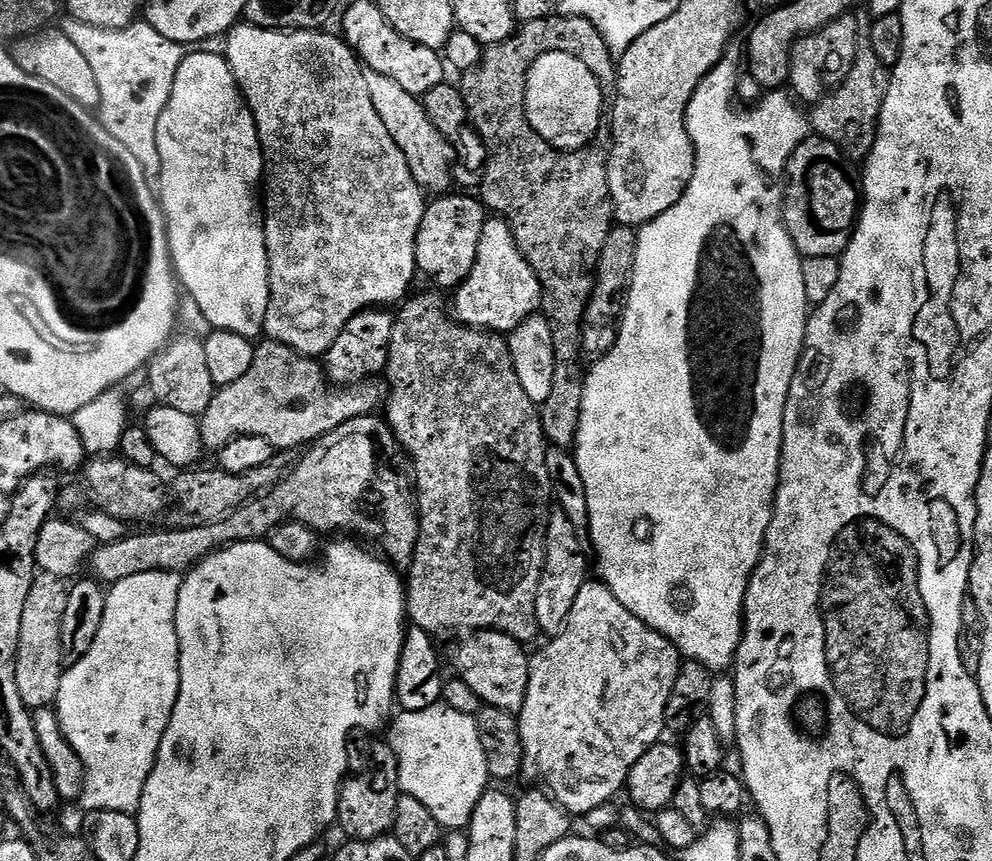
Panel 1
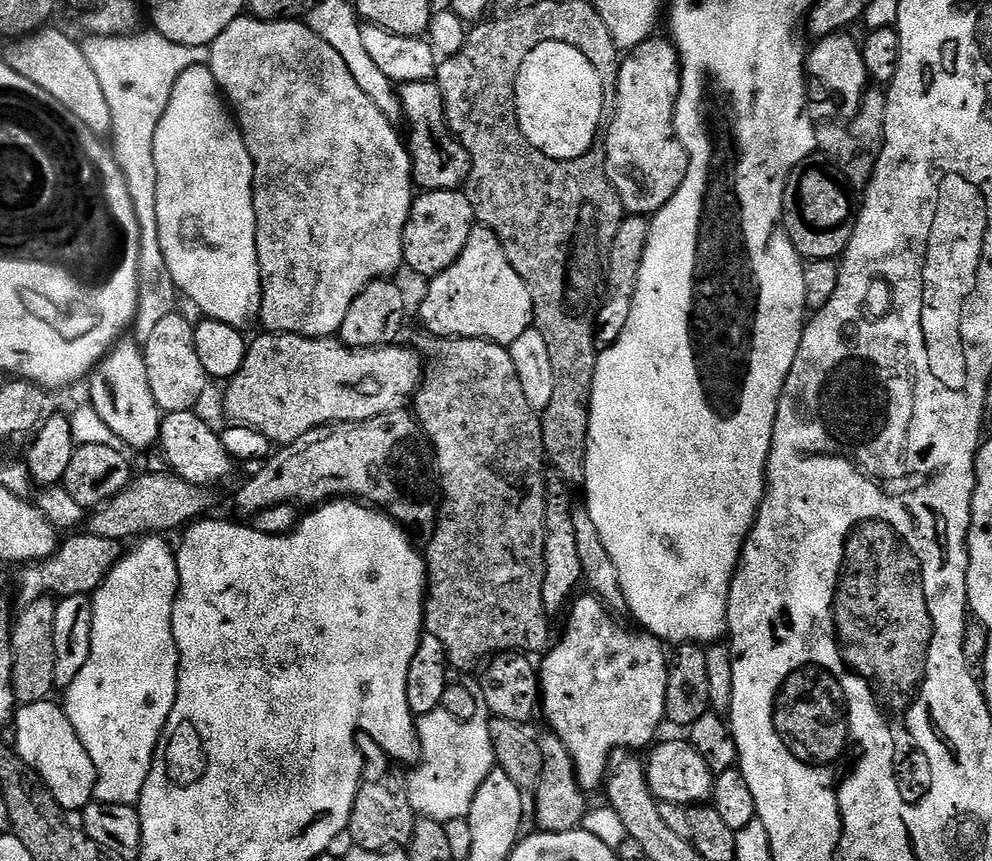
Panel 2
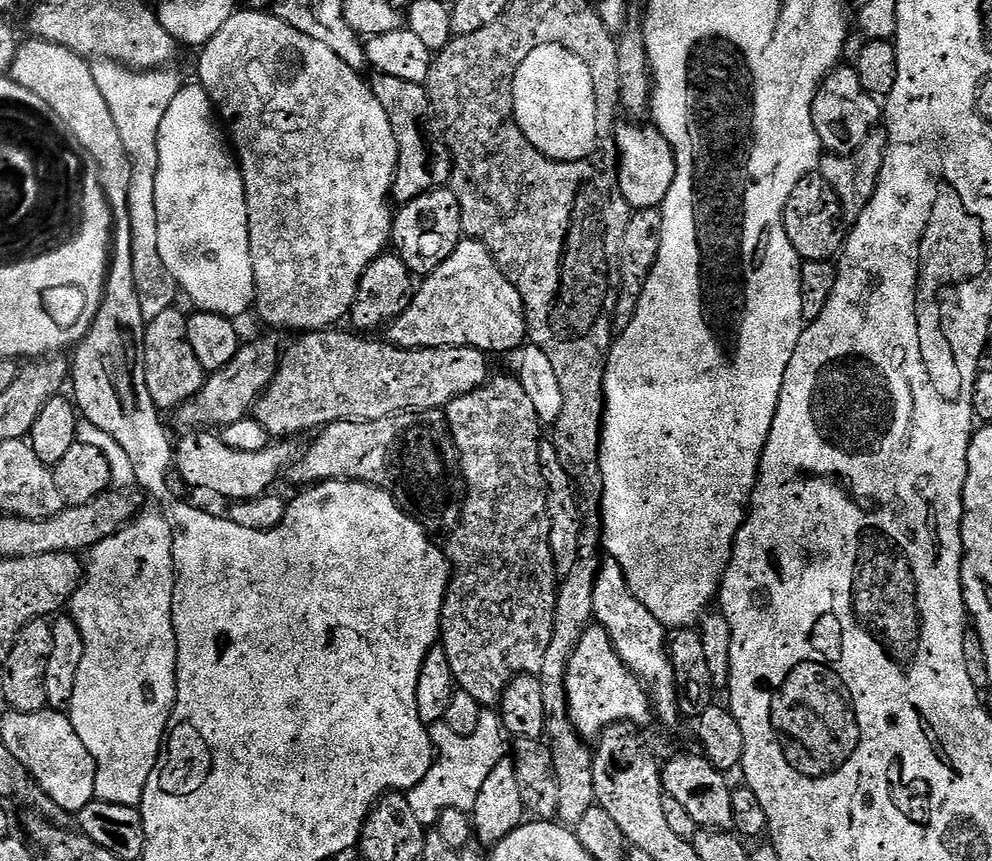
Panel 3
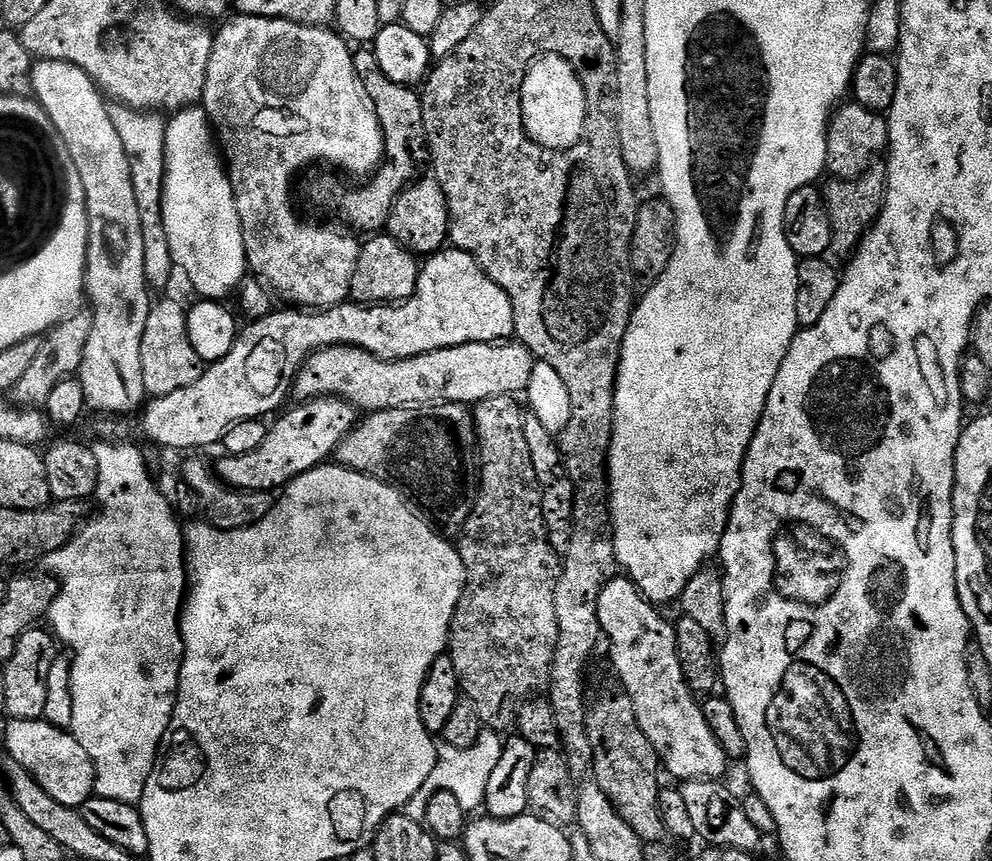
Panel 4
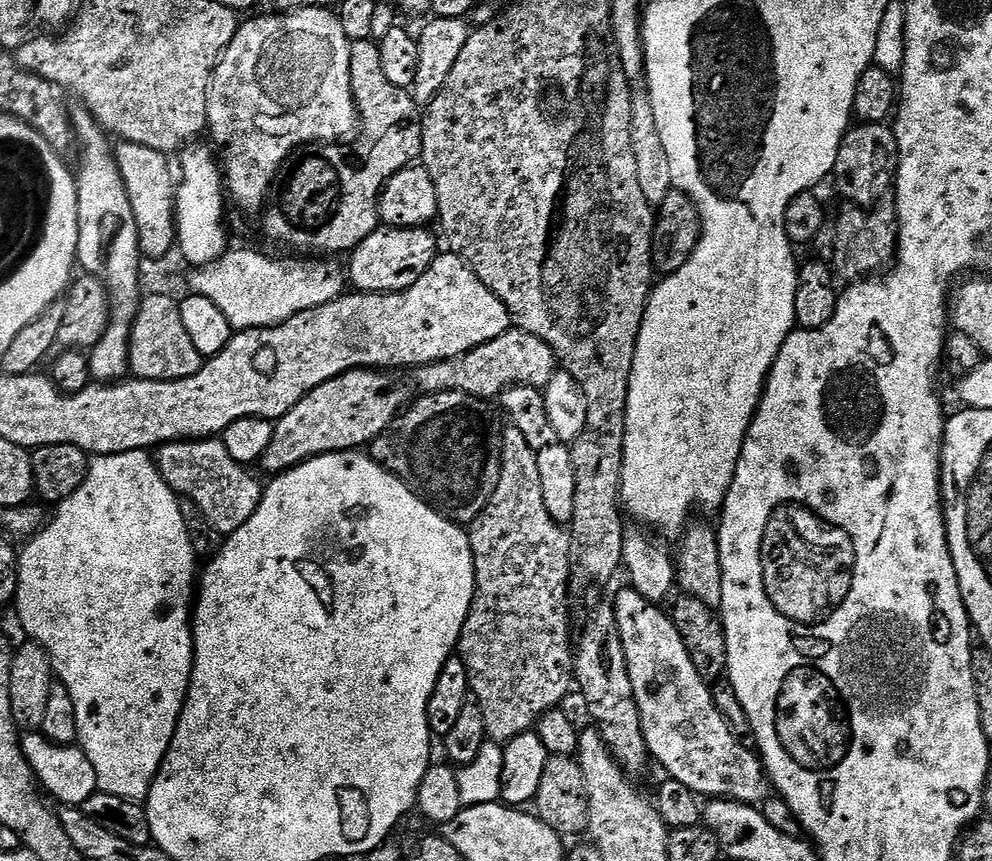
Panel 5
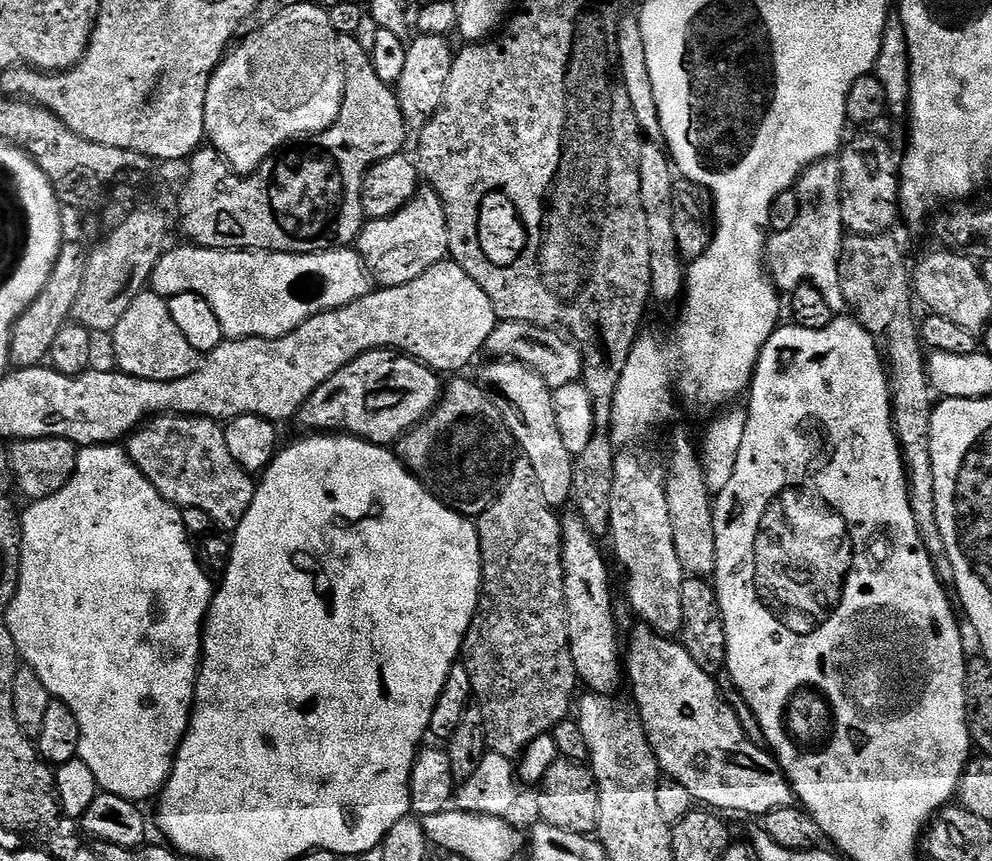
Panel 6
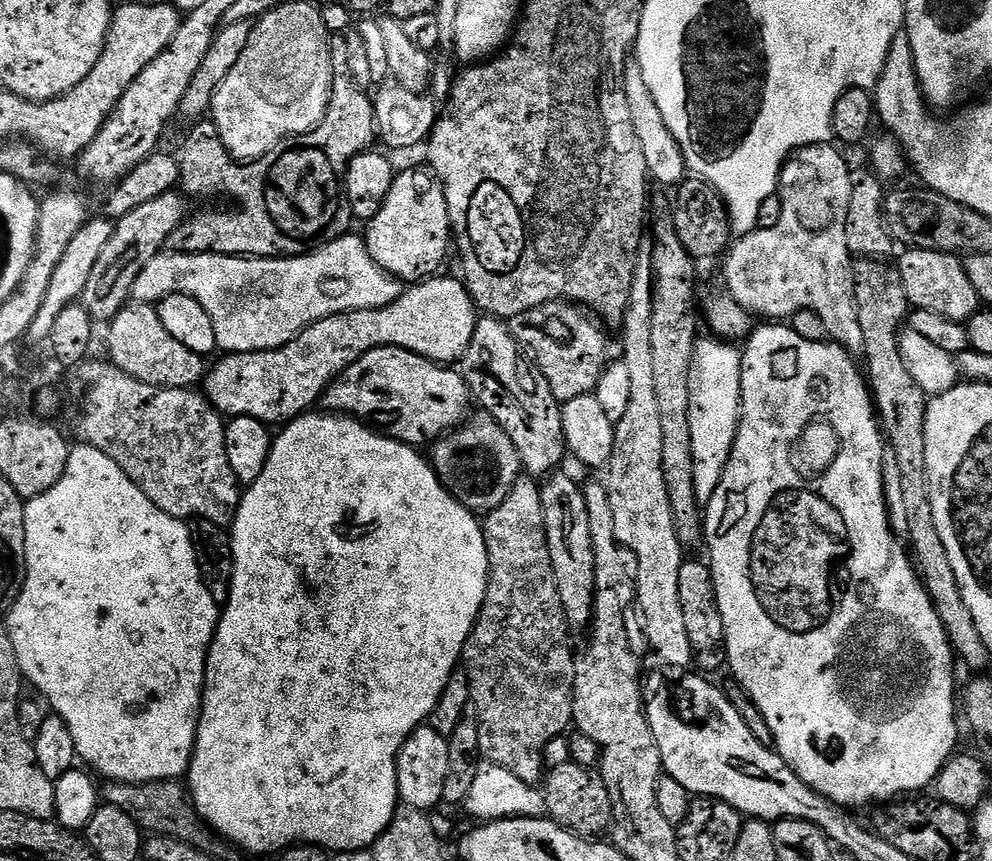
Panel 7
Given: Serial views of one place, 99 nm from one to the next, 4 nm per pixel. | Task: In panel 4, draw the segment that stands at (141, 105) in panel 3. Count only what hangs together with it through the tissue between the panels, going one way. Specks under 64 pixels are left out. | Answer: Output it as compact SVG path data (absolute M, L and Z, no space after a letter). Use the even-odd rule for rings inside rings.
M115 102L108 104L110 122L122 137L126 146L126 158L130 158L130 174L134 178L134 198L138 198L138 214L142 217L142 247L146 253L146 278L152 290L164 288L172 280L174 265L170 254L170 238L166 238L166 226L162 214L164 179L166 178L166 120L160 114L145 114Z

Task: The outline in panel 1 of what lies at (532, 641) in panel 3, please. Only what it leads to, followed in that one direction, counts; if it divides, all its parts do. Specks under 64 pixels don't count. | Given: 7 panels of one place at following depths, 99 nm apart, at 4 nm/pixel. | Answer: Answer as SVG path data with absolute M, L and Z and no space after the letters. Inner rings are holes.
M424 292L424 293L422 293L422 294L421 294L421 296L416 296L416 297L414 297L414 296L415 296L415 295L413 295L413 296L412 296L412 297L411 297L411 298L408 298L408 299L405 299L405 300L404 300L404 301L403 301L403 304L402 304L402 307L401 307L401 308L400 308L400 309L399 309L399 311L400 311L400 310L401 310L401 312L400 312L400 313L399 313L399 312L398 312L398 311L397 311L397 312L396 312L396 313L395 313L395 316L394 316L394 323L393 323L393 325L392 325L392 341L391 341L391 342L390 342L390 350L389 350L389 351L388 351L388 366L387 366L387 369L386 369L386 377L387 377L387 376L388 376L388 388L387 388L387 384L386 384L386 408L387 408L387 404L388 404L388 413L386 413L386 419L387 419L387 422L388 422L388 427L389 427L389 428L391 428L391 430L392 430L392 432L393 432L393 434L395 434L395 436L396 436L396 442L397 442L397 445L399 445L399 447L400 447L400 448L401 448L401 449L403 449L403 451L404 451L404 448L405 448L405 450L406 450L406 451L408 451L408 456L409 456L409 458L410 458L410 459L412 459L412 464L413 464L413 466L414 466L414 467L416 467L416 488L417 488L417 489L416 489L416 488L415 488L415 492L414 492L414 503L415 503L415 505L416 505L416 507L417 507L417 509L418 509L418 515L419 515L419 518L420 518L420 537L419 537L419 538L418 538L418 542L417 542L417 543L416 543L416 553L415 553L415 554L414 554L414 555L412 555L412 563L411 563L411 564L409 564L409 565L407 565L407 568L406 568L406 616L407 616L407 619L408 619L408 620L409 620L409 621L411 621L411 623L412 623L412 624L413 624L413 625L415 625L415 627L417 627L417 628L421 628L421 629L422 629L422 630L426 630L426 631L427 631L427 632L430 632L430 633L433 633L433 634L439 634L439 632L460 632L460 633L456 633L456 634L471 634L471 633L474 633L474 632L505 632L505 633L506 633L506 634L507 634L507 635L508 635L508 636L512 636L512 637L513 637L513 638L515 638L515 640L519 640L519 641L521 641L521 642L529 642L529 641L528 641L528 640L532 640L532 639L534 639L534 638L535 638L535 636L538 636L538 629L537 629L537 626L536 626L536 611L535 611L535 610L534 610L534 602L535 602L535 601L536 601L536 599L537 599L537 598L538 598L538 586L539 586L539 585L540 585L540 579L541 579L541 578L542 578L542 574L543 574L543 573L544 573L544 569L543 569L543 566L544 566L544 539L545 539L545 538L546 538L546 534L547 534L547 533L548 533L548 518L549 518L549 515L550 515L550 507L549 507L549 508L548 508L548 500L549 500L549 504L550 504L550 497L551 497L551 496L552 496L552 484L551 484L551 483L550 483L550 481L548 481L548 471L547 471L547 470L546 470L546 458L547 458L547 457L548 457L548 449L549 449L549 445L548 445L548 444L547 444L547 443L546 443L546 441L545 441L545 439L544 439L544 423L542 423L542 422L541 422L541 421L540 421L540 408L539 408L539 407L538 407L538 405L536 405L536 403L534 403L534 401L531 401L531 400L530 400L530 397L529 397L529 395L527 395L527 394L526 394L526 391L525 391L525 390L524 390L524 389L523 389L523 388L522 388L522 382L520 382L520 381L519 381L519 378L518 378L518 374L516 374L516 373L515 373L515 368L514 368L514 362L513 362L513 361L512 361L512 360L511 360L511 354L510 354L510 353L509 353L509 352L508 352L508 346L507 346L507 343L505 343L505 341L504 341L504 340L503 340L503 339L500 339L500 338L494 338L494 336L493 336L493 333L491 333L491 332L489 332L489 331L487 331L487 330L481 330L481 329L479 329L479 328L467 328L467 327L466 327L466 325L465 325L465 324L461 324L461 323L459 323L459 322L457 322L457 321L456 321L456 320L455 320L455 319L452 319L452 318L450 318L450 316L449 316L449 320L448 320L448 316L447 316L447 314L446 314L446 313L444 313L444 312L443 312L443 310L442 310L442 308L441 308L441 306L440 306L440 302L439 302L439 300L438 300L438 299L437 299L437 298L436 298L436 297L434 297L434 296L431 296L431 294L430 294L430 293L428 293L428 292Z

